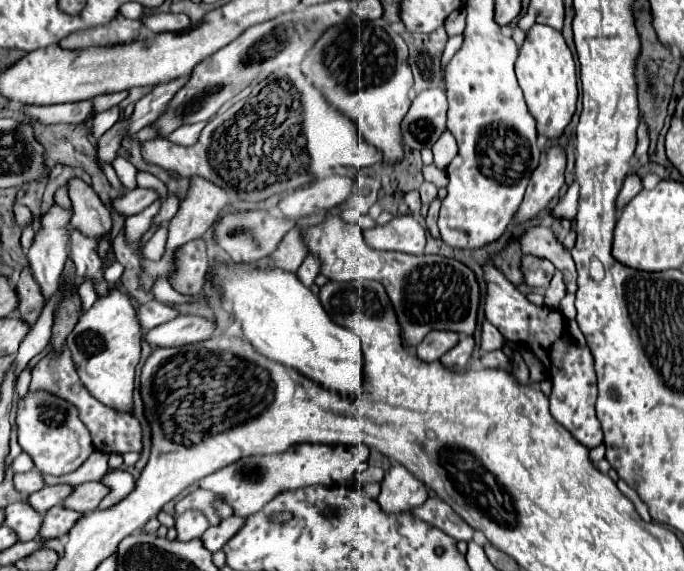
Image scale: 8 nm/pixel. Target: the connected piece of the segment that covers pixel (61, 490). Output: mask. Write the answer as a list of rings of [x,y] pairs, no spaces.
[[[53,485],[53,487],[43,487],[31,495],[27,495],[25,503],[31,505],[35,511],[39,513],[45,513],[47,509],[55,507],[55,505],[61,505],[63,499],[73,491],[71,485]]]

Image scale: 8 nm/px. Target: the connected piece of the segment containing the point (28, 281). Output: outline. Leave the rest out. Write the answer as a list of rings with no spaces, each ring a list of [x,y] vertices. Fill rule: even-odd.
[[[29,269],[21,271],[21,277],[15,283],[15,291],[17,291],[17,297],[19,297],[19,305],[15,309],[17,317],[21,321],[27,321],[27,325],[35,325],[35,321],[39,319],[39,315],[43,311],[45,299],[39,291],[39,285],[31,277]]]

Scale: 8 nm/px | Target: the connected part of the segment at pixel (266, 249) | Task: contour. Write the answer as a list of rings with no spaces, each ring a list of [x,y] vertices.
[[[245,211],[245,213],[225,215],[219,221],[219,225],[213,229],[211,237],[217,241],[217,245],[221,249],[225,249],[229,253],[229,257],[235,263],[255,263],[255,261],[271,255],[277,249],[283,235],[287,231],[291,231],[293,227],[295,227],[295,221],[273,217],[267,211]]]

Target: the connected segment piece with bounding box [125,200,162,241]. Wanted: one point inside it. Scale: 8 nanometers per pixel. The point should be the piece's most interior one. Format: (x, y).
(137, 224)

